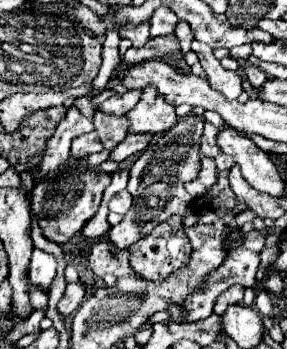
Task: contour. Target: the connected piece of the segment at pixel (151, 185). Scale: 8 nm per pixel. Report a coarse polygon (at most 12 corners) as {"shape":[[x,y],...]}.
{"shape":[[181,118],[129,170],[131,210],[109,230],[127,248],[171,214],[201,172],[201,122]]}

